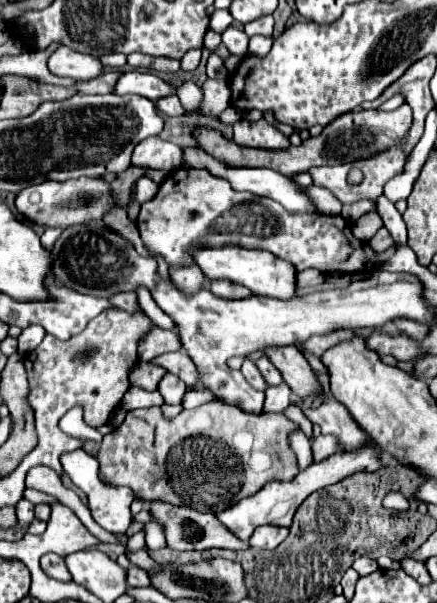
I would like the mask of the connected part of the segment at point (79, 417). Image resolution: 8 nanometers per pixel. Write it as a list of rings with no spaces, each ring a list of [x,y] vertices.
[[[79,406],[70,409],[60,419],[58,425],[63,432],[73,437],[89,439],[95,443],[99,443],[103,439],[103,435],[97,429],[89,427],[85,423],[83,410]]]

